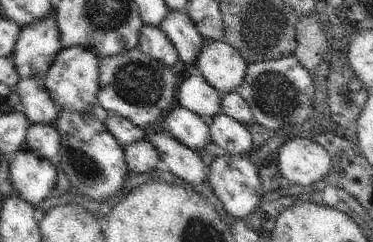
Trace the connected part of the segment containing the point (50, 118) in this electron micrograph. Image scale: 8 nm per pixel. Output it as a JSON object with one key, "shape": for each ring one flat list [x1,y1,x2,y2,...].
{"shape":[[20,79,17,85,17,94,24,106,24,115,34,124,50,124,54,126,59,118,58,106,52,101,46,91,42,79]]}

